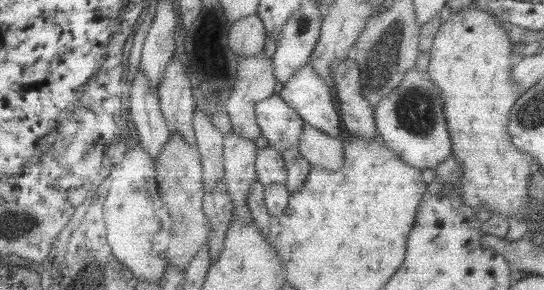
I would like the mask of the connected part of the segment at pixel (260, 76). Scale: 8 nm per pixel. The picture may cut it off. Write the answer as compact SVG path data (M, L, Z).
M263 51L252 56L240 56L236 62L236 80L232 84L232 90L228 95L223 96L223 108L228 116L230 127L233 133L240 134L246 140L252 140L259 135L258 126L256 125L254 103L261 99L266 99L274 93L276 80L272 74L272 64L270 59L264 55Z

